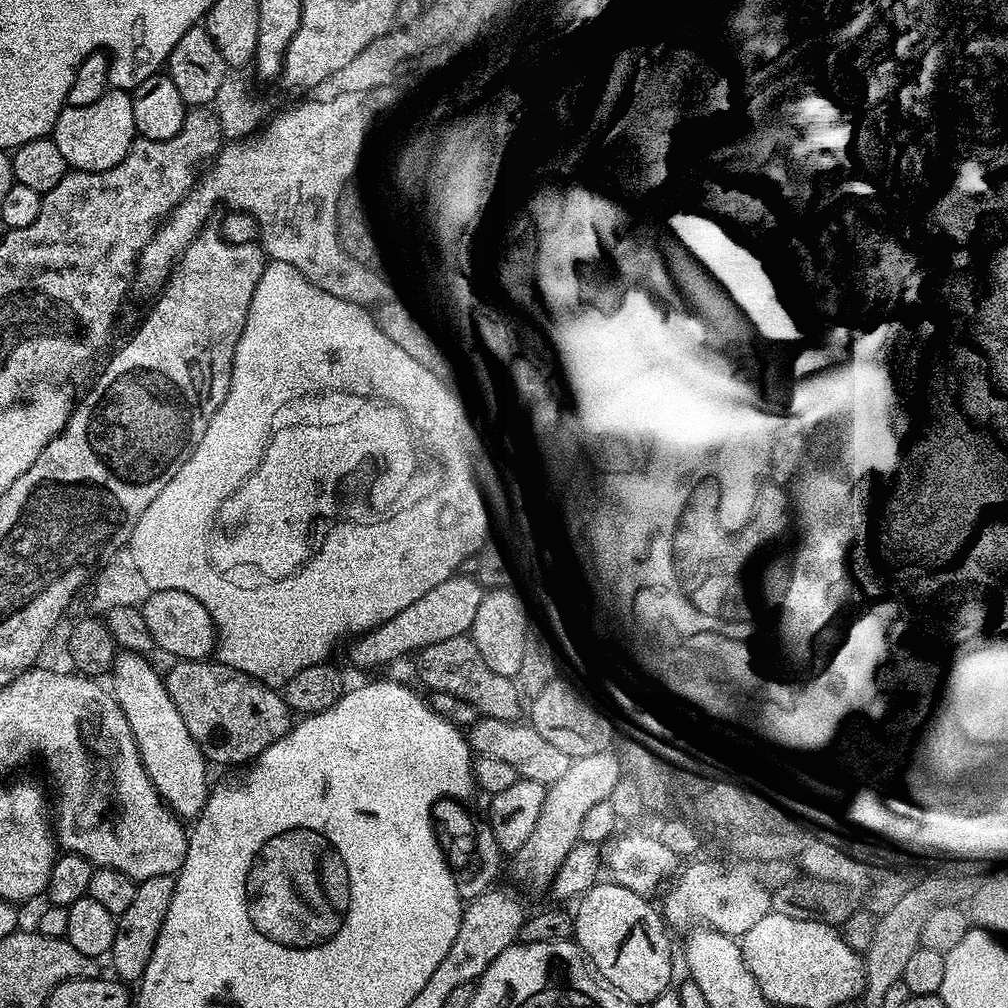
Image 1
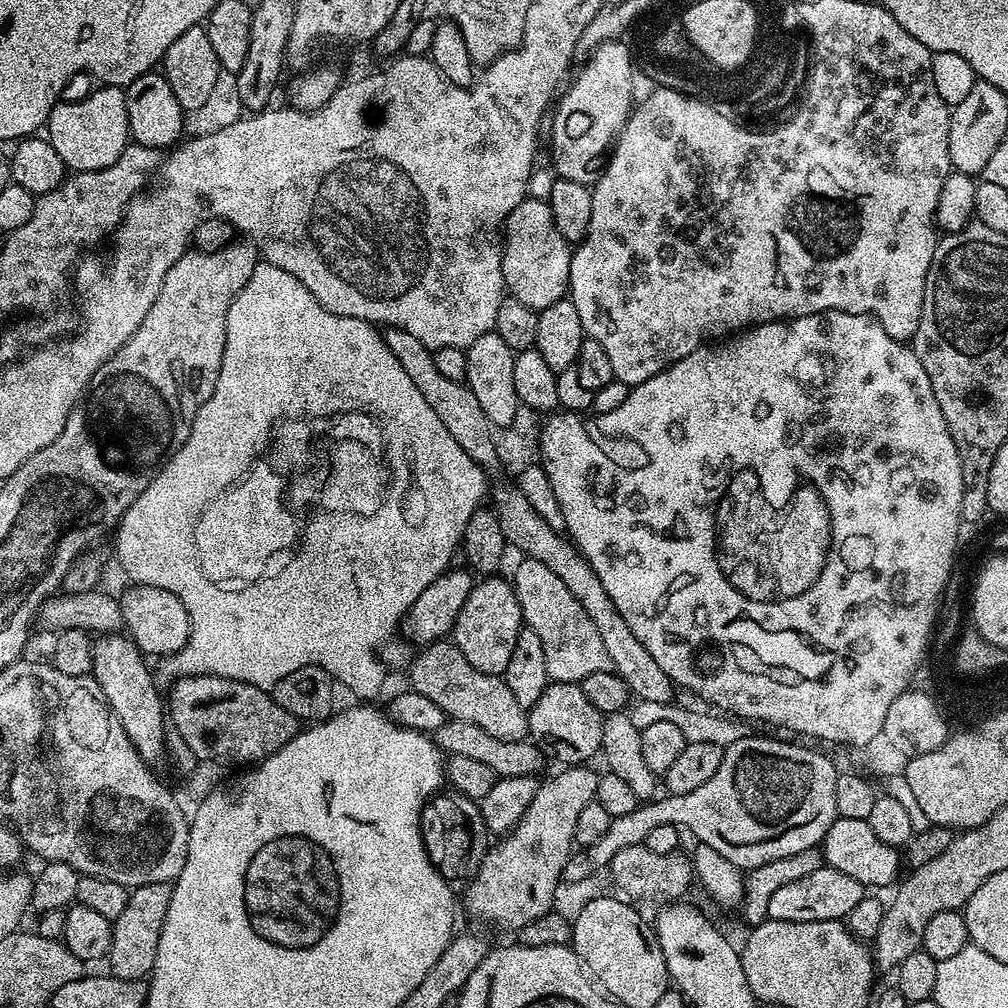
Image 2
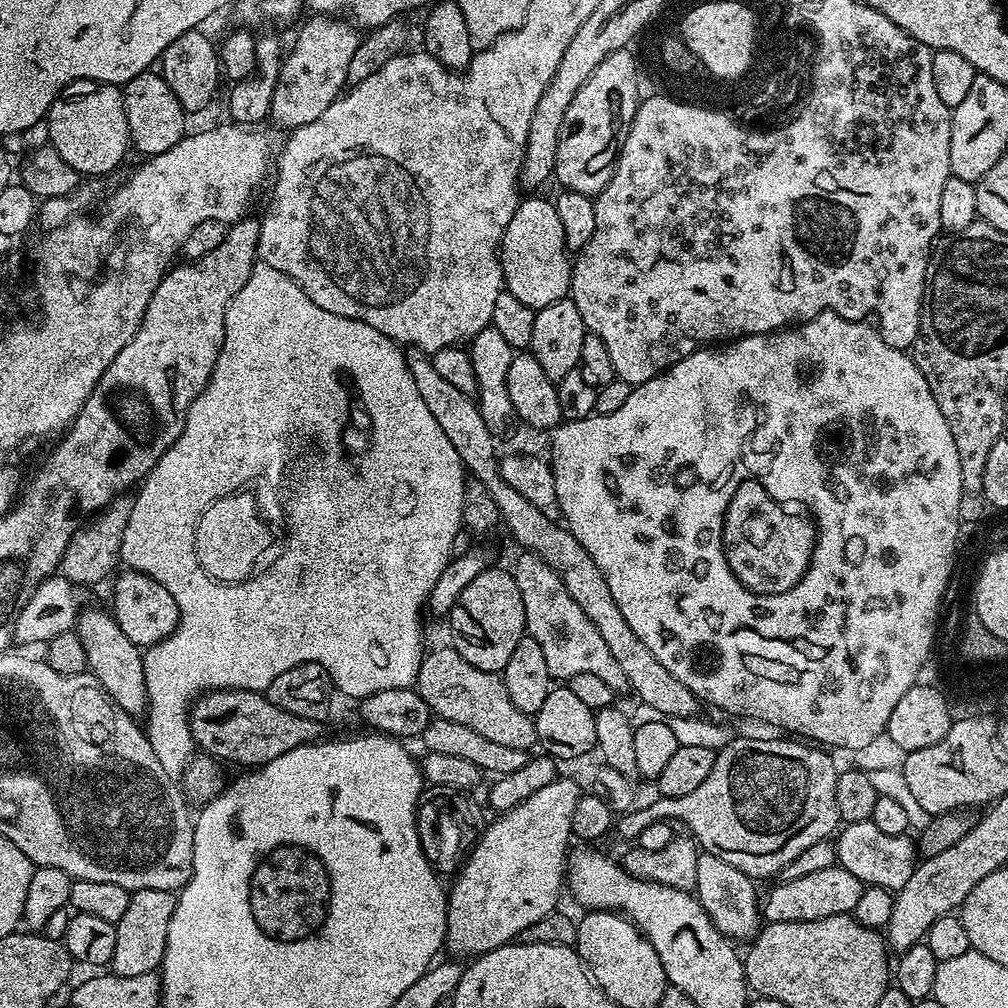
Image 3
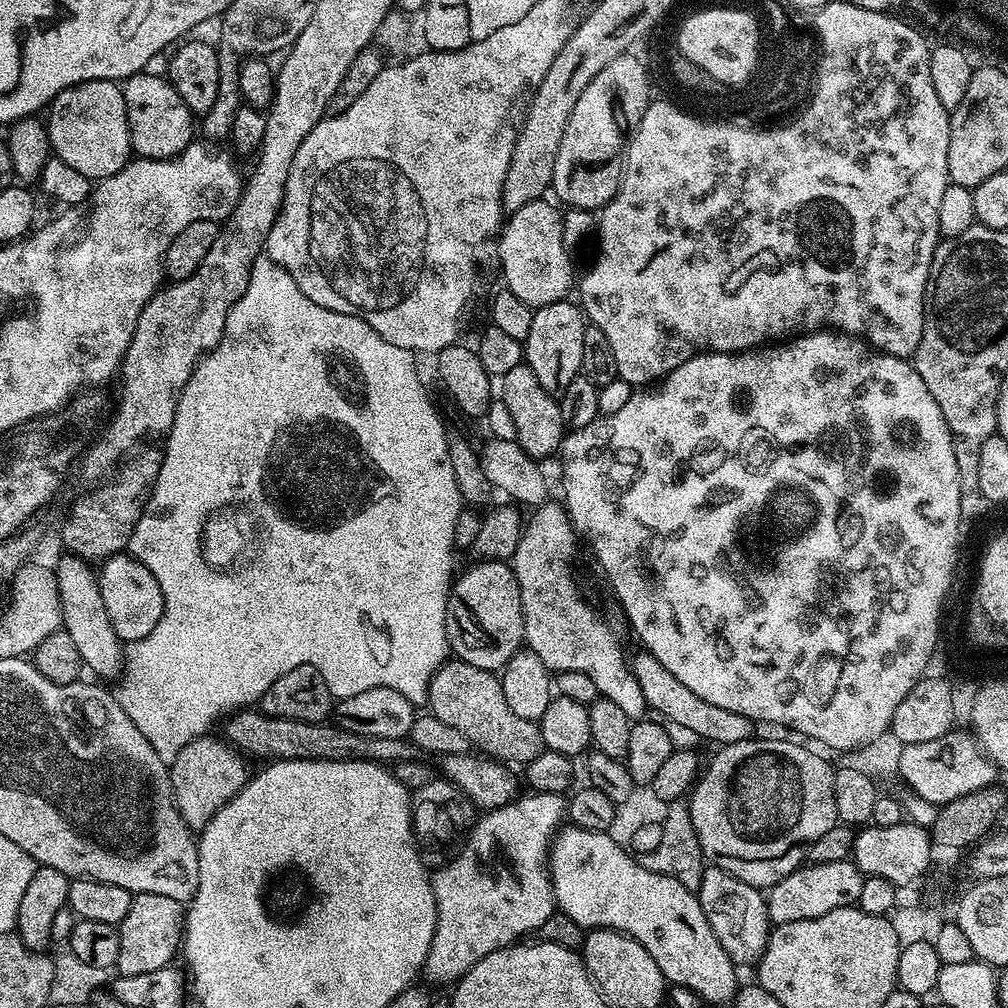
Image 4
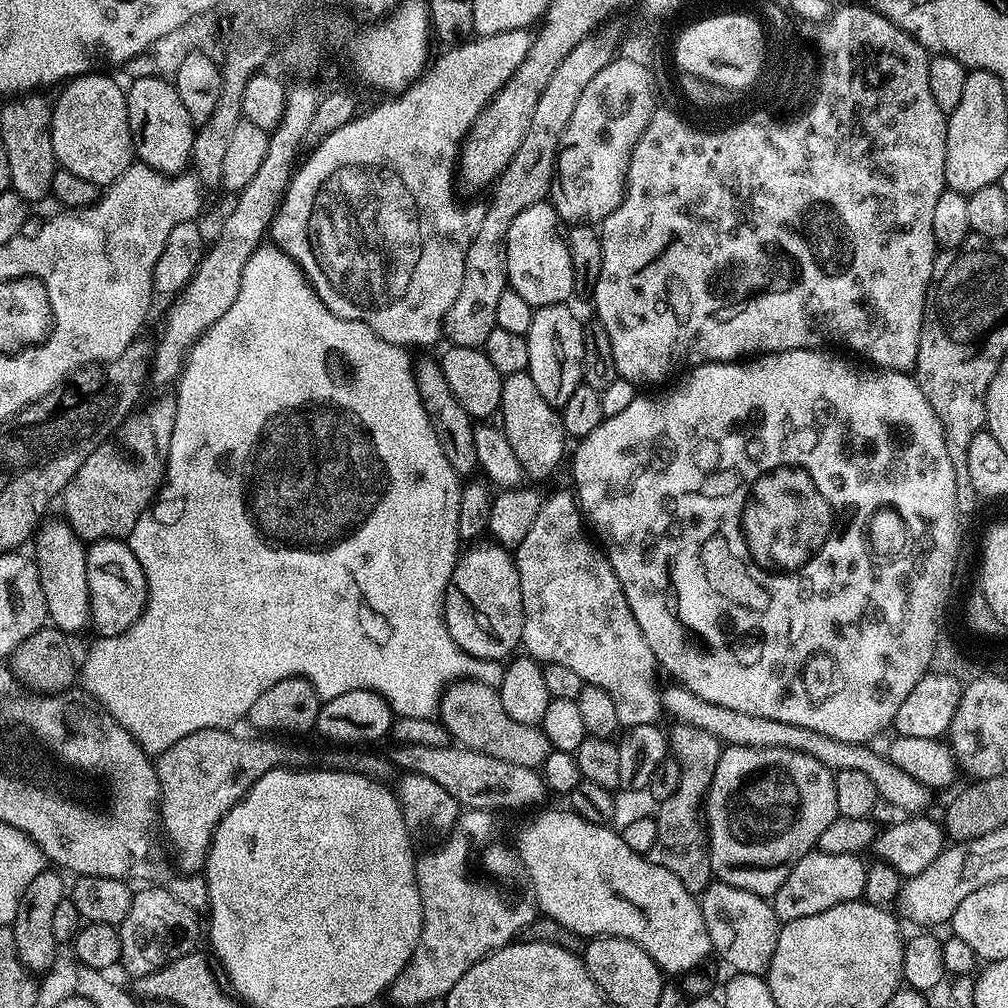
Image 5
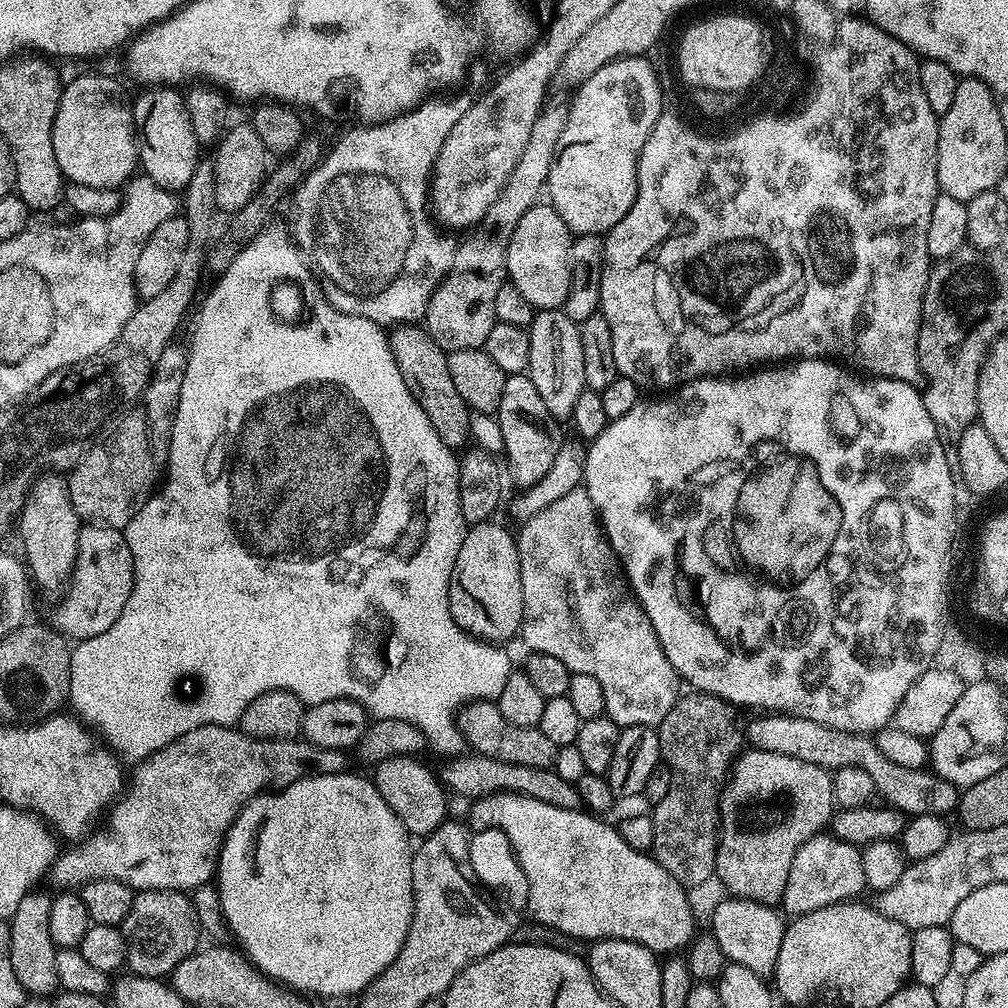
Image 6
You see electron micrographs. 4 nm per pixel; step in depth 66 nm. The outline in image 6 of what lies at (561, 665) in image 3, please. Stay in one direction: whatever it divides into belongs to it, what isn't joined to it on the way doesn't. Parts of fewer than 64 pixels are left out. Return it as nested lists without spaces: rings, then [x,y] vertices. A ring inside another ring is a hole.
[[[581,486],[570,490],[570,494],[550,502],[550,506],[546,506],[546,510],[538,510],[538,514],[534,514],[534,518],[523,521],[521,528],[524,529],[518,532],[516,541],[520,555],[520,569],[522,570],[522,602],[524,603],[524,621],[520,624],[519,635],[524,636],[525,646],[532,652],[550,654],[550,658],[558,658],[558,662],[562,662],[568,667],[568,671],[571,673],[590,674],[590,678],[597,680],[598,686],[602,686],[605,713],[608,719],[620,725],[621,729],[630,726],[651,728],[661,724],[666,718],[666,714],[670,714],[670,710],[676,705],[676,701],[681,695],[682,681],[676,675],[674,666],[670,666],[670,658],[666,658],[666,654],[654,634],[654,626],[650,622],[650,618],[644,613],[644,607],[636,599],[632,585],[628,583],[628,578],[620,567],[620,559],[616,557],[616,552],[610,546],[607,536],[604,535],[604,530],[600,526],[600,517],[597,516],[596,508],[590,502],[586,489]]]

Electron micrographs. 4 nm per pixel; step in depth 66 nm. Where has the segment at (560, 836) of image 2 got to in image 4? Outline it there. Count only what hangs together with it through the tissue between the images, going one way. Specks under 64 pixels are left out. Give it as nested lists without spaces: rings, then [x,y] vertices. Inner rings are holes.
[[[529,791],[529,796],[524,794],[517,795],[515,800],[511,800],[509,804],[504,804],[500,808],[489,808],[483,813],[484,816],[475,821],[471,825],[470,831],[467,833],[466,839],[463,841],[462,847],[459,849],[460,856],[453,858],[449,864],[441,866],[437,872],[431,873],[432,889],[436,895],[436,909],[438,910],[438,918],[436,919],[436,929],[434,930],[434,938],[432,945],[428,951],[428,957],[424,963],[422,972],[426,977],[429,976],[436,984],[448,984],[448,986],[455,985],[456,981],[461,980],[475,964],[482,962],[482,958],[486,958],[486,954],[494,954],[503,948],[511,948],[513,944],[517,943],[521,938],[527,934],[535,933],[538,926],[542,926],[542,922],[546,922],[546,918],[550,918],[556,908],[556,899],[552,893],[552,878],[547,869],[548,867],[548,853],[551,849],[553,839],[561,827],[562,821],[566,816],[566,800],[559,792],[544,792],[544,791]],[[480,856],[496,856],[496,876],[490,869],[484,865],[484,860]]]

